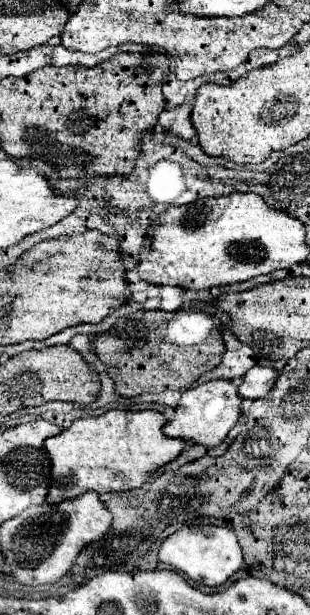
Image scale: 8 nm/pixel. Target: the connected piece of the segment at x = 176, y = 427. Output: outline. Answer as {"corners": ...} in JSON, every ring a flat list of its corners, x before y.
{"corners":[[212,380,196,388,184,390,182,400,176,406,174,418,164,426,164,434,186,442,196,442,202,446,218,446,240,420,242,416,240,402,242,398,238,394,238,386,232,380]]}

